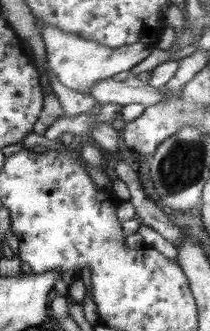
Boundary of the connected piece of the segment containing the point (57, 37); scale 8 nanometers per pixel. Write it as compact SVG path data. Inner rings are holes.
M43 25L44 31L41 37L44 41L46 49L46 63L55 77L59 79L59 83L75 93L85 93L89 95L91 87L97 85L97 81L101 79L109 79L116 73L121 71L130 71L135 65L141 63L151 51L157 47L156 43L147 45L137 41L133 45L125 45L125 47L117 47L117 49L109 49L97 41L87 41L79 36L73 36L71 33L64 33L59 29L53 28L53 25Z

